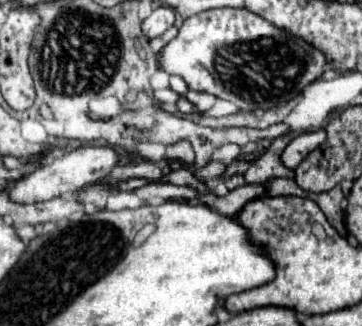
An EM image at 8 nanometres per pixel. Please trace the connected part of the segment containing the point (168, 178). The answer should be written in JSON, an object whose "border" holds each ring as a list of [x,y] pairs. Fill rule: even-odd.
{"border":[[[182,168],[182,170],[176,170],[176,172],[170,172],[170,174],[164,174],[160,178],[160,182],[166,182],[166,184],[178,184],[178,186],[192,186],[196,188],[200,194],[208,192],[208,186],[202,184],[200,180],[196,180],[190,172],[190,168]]]}

